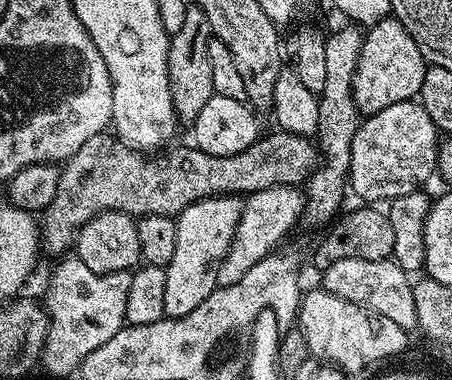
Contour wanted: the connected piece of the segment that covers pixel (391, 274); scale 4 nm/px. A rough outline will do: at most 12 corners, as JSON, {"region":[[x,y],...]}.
{"region":[[339,258],[320,287],[417,328],[414,281],[396,260]]}

